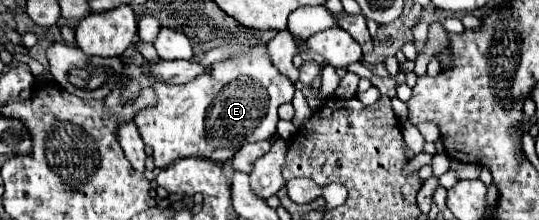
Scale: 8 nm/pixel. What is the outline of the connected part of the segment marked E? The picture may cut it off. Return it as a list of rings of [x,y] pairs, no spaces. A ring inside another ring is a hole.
[[[265,44],[251,48],[245,56],[215,62],[211,72],[181,86],[155,80],[145,66],[143,72],[157,92],[157,104],[137,114],[135,126],[143,142],[153,148],[157,168],[189,156],[227,162],[245,142],[255,142],[247,138],[249,134],[259,134],[259,140],[273,138],[279,122],[277,108],[289,104],[295,94],[293,82],[273,66]]]

